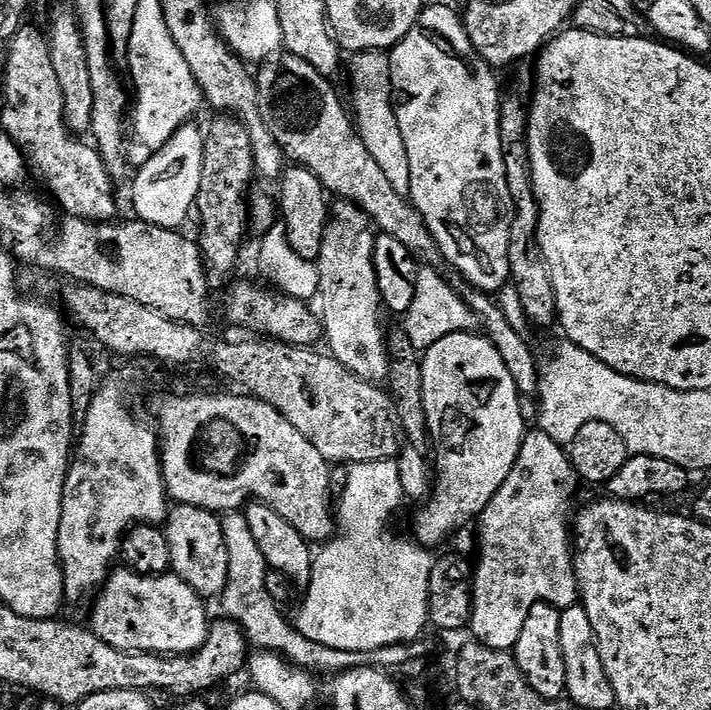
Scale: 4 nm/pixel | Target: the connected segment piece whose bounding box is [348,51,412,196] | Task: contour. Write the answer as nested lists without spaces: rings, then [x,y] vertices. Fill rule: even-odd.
[[[383,51],[359,52],[355,53],[349,60],[351,62],[348,74],[352,92],[352,106],[350,102],[350,108],[359,137],[362,138],[367,152],[373,155],[374,162],[378,162],[378,166],[382,166],[382,171],[385,172],[390,186],[394,186],[394,190],[398,190],[398,194],[408,196],[412,190],[410,186],[410,154],[406,152],[406,144],[402,139],[402,130],[398,127],[396,108],[392,100],[391,57]]]

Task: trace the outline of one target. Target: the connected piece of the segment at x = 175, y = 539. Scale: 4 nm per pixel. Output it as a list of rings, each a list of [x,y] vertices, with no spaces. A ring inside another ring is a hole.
[[[173,503],[168,509],[168,518],[162,525],[166,542],[170,546],[171,571],[186,586],[190,586],[201,598],[220,598],[226,590],[227,550],[223,540],[221,517],[215,512],[190,506],[189,504]]]

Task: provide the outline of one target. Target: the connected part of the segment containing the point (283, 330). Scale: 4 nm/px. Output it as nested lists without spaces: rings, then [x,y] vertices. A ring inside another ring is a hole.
[[[236,284],[228,292],[228,320],[232,324],[245,324],[248,328],[253,328],[253,333],[263,334],[265,337],[271,338],[273,341],[282,344],[294,344],[297,346],[316,346],[322,340],[322,325],[319,315],[315,311],[312,312],[307,303],[302,300],[295,300],[289,296],[269,290],[267,287],[259,288],[256,284]]]

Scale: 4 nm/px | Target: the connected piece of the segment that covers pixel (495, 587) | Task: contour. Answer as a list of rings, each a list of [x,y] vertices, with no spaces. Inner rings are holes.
[[[525,431],[514,470],[510,470],[506,482],[498,486],[498,494],[490,498],[478,517],[480,557],[474,560],[470,621],[471,639],[475,643],[490,646],[490,650],[512,652],[522,634],[526,617],[535,604],[552,604],[563,610],[577,603],[578,585],[574,544],[570,539],[570,512],[568,516],[568,507],[572,504],[572,480],[574,473],[569,453],[562,445],[542,431]]]

